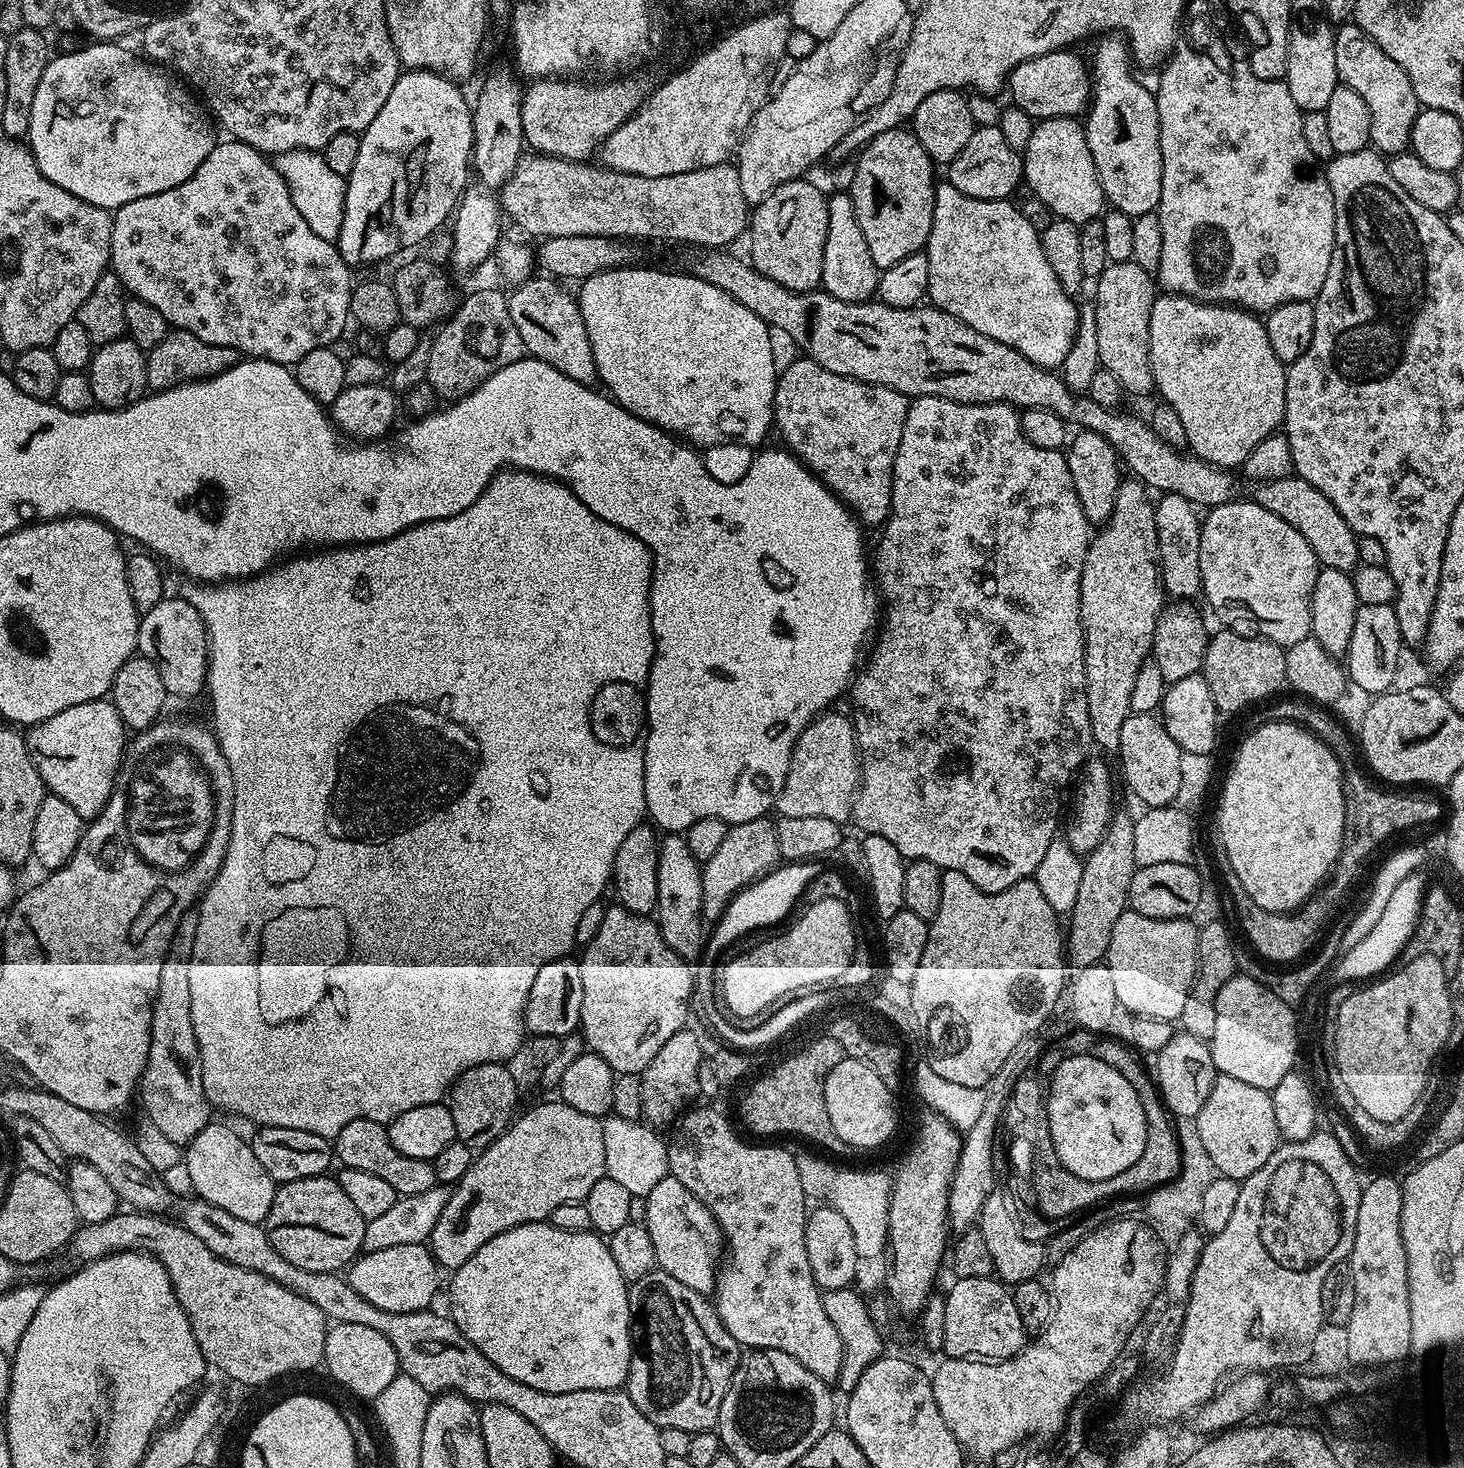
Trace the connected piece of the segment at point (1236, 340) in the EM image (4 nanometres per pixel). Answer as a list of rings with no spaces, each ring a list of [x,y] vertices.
[[[1157,295],[1154,310],[1150,310],[1150,366],[1156,383],[1155,391],[1161,392],[1164,395],[1161,396],[1163,403],[1169,404],[1178,413],[1178,418],[1182,418],[1188,448],[1191,455],[1196,456],[1199,460],[1205,460],[1219,468],[1239,469],[1244,459],[1254,450],[1254,446],[1258,446],[1258,442],[1273,435],[1283,425],[1284,407],[1286,406],[1286,378],[1284,377],[1286,365],[1278,358],[1278,354],[1274,354],[1270,346],[1270,338],[1264,329],[1264,321],[1259,315],[1227,304],[1204,304],[1200,300],[1191,300],[1188,296]]]

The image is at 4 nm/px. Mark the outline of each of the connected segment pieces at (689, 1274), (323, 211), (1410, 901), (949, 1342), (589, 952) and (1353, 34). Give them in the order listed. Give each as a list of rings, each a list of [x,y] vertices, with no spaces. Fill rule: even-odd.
[[[670,1174],[648,1192],[646,1203],[642,1220],[654,1241],[659,1271],[670,1274],[670,1278],[678,1278],[678,1282],[690,1286],[690,1290],[711,1293],[716,1287],[718,1269],[726,1252],[724,1232],[712,1211]]]
[[[299,148],[279,153],[274,163],[278,174],[286,182],[290,190],[290,198],[294,198],[294,206],[298,206],[298,214],[306,218],[306,226],[318,234],[323,240],[339,241],[344,217],[344,203],[348,189],[345,177],[334,174],[330,166],[326,166],[326,158],[319,151],[310,148]]]
[[[1424,870],[1412,872],[1395,887],[1394,894],[1391,895],[1390,902],[1387,903],[1386,910],[1383,911],[1374,930],[1370,931],[1358,946],[1345,951],[1336,960],[1330,972],[1333,981],[1341,984],[1368,982],[1387,973],[1397,963],[1400,953],[1416,928],[1416,921],[1420,918],[1420,907],[1424,905],[1424,896],[1430,887],[1426,873],[1427,871]]]
[[[961,1276],[945,1298],[945,1338],[942,1352],[953,1360],[1010,1360],[1022,1351],[1026,1333],[1011,1291],[992,1276]]]
[[[619,906],[605,907],[602,926],[598,926],[598,934],[594,934],[594,938],[586,945],[583,952],[584,956],[579,957],[580,969],[582,970],[582,1014],[580,1015],[579,1031],[584,1037],[584,1043],[596,1055],[602,1057],[611,1066],[613,1072],[617,1074],[643,1073],[644,1069],[650,1066],[651,1059],[658,1053],[658,1050],[662,1049],[666,1042],[670,1042],[670,1038],[674,1038],[676,1034],[684,1030],[688,1024],[687,1020],[690,1020],[689,1004],[694,987],[694,971],[692,972],[691,968],[693,965],[687,959],[680,957],[663,940],[660,926],[655,919],[635,916],[634,913]]]
[[[1355,22],[1345,23],[1335,29],[1334,58],[1340,75],[1339,83],[1350,86],[1362,98],[1366,98],[1366,107],[1370,109],[1371,147],[1375,151],[1391,158],[1399,152],[1409,151],[1414,130],[1414,118],[1420,112],[1421,105],[1406,78],[1406,70],[1372,41]]]

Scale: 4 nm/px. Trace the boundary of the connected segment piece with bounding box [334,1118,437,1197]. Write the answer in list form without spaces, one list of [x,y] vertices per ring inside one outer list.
[[[358,1118],[354,1122],[346,1122],[346,1126],[342,1126],[334,1138],[334,1156],[345,1168],[366,1170],[366,1174],[375,1174],[377,1178],[384,1179],[388,1185],[394,1186],[397,1197],[426,1194],[426,1190],[437,1187],[431,1160],[406,1158],[402,1150],[394,1150],[387,1127],[373,1120]]]

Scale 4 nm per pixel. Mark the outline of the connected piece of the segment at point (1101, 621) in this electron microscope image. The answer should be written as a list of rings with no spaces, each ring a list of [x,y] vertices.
[[[1121,479],[1118,498],[1114,498],[1114,510],[1110,518],[1091,537],[1086,562],[1082,566],[1080,581],[1080,617],[1084,631],[1084,665],[1086,666],[1086,706],[1090,710],[1092,743],[1101,753],[1108,748],[1120,751],[1122,722],[1133,715],[1130,693],[1138,670],[1152,655],[1154,630],[1161,612],[1166,607],[1164,579],[1160,576],[1160,543],[1156,529],[1156,510],[1149,489],[1141,480]]]

